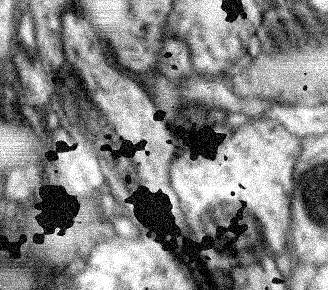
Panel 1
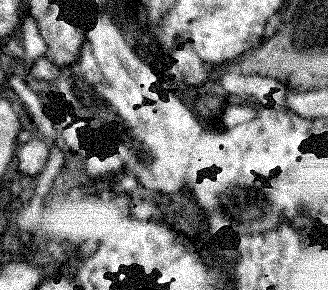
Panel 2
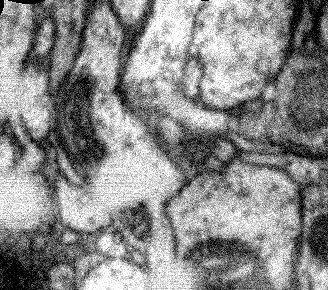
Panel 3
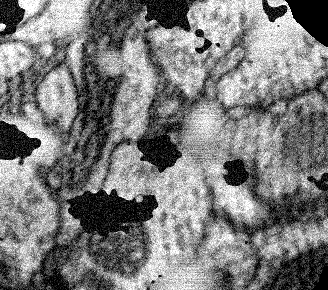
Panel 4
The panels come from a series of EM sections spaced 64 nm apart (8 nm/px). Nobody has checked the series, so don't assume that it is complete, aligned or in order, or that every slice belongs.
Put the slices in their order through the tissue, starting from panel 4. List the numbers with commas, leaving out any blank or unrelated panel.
4, 3, 1, 2

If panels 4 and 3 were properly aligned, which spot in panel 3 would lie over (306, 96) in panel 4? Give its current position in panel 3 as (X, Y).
(286, 67)

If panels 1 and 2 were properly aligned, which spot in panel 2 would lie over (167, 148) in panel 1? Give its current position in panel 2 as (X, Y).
(194, 132)

